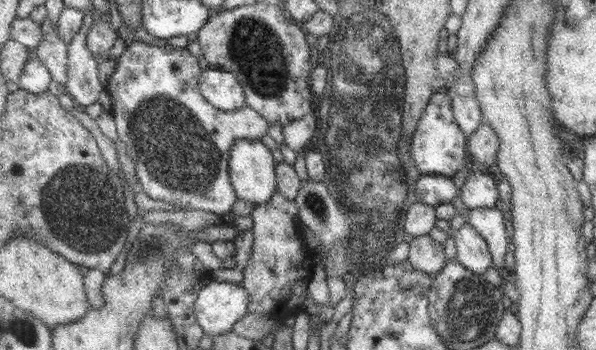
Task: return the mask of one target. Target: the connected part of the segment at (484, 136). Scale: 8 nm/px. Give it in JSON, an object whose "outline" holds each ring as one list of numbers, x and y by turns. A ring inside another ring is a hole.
{"outline":[[486,123,478,125,477,129,466,139,469,159,476,159,486,166,495,164,499,140,490,126]]}

